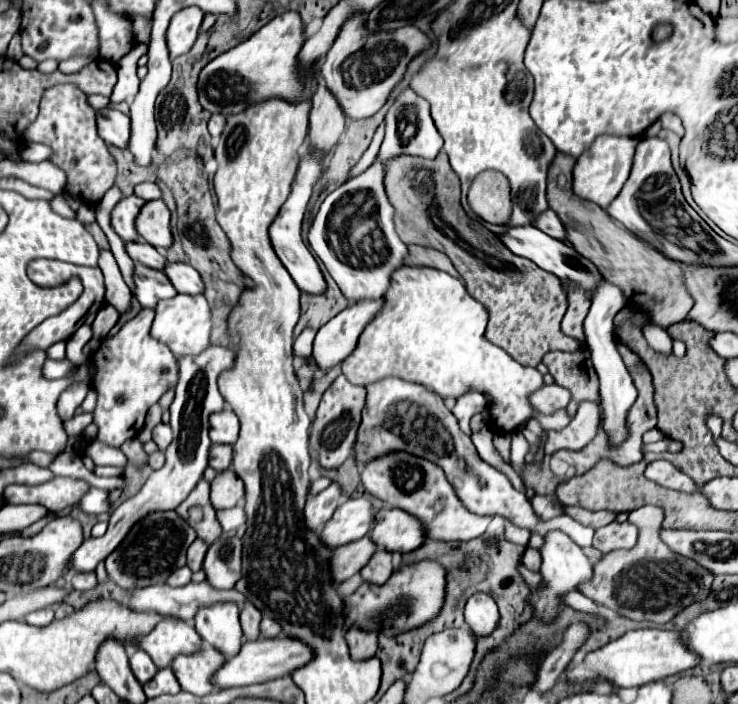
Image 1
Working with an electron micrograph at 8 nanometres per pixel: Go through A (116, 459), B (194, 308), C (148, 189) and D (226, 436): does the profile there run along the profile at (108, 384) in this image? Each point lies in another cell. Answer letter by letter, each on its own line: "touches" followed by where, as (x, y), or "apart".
A: touches (106, 444)
B: touches (157, 339)
C: apart
D: apart

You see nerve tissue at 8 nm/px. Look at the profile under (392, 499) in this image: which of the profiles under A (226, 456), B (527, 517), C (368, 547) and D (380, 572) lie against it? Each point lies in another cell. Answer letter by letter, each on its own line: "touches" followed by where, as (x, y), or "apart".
A: apart
B: touches (442, 471)
C: apart
D: apart

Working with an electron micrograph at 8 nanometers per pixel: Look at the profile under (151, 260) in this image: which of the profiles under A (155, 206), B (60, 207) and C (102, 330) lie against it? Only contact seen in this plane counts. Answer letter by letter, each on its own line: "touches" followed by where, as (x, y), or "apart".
A: touches (152, 245)
B: apart
C: apart

